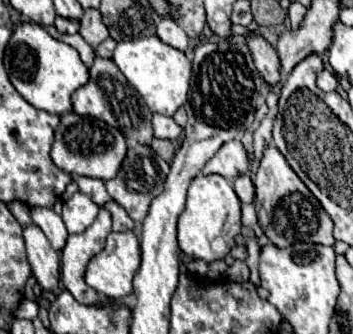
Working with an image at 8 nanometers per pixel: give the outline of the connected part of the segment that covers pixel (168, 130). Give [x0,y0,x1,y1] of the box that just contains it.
[151,115,181,141]

